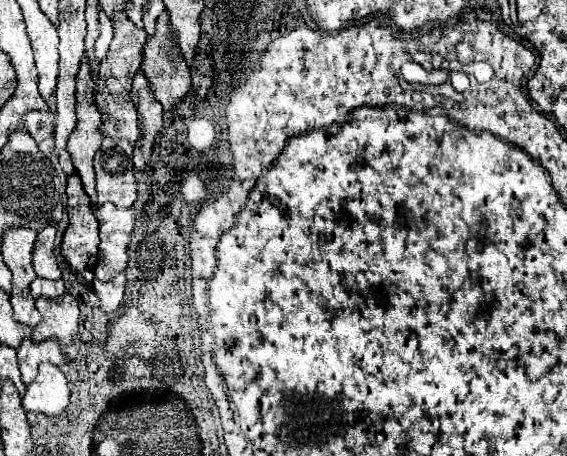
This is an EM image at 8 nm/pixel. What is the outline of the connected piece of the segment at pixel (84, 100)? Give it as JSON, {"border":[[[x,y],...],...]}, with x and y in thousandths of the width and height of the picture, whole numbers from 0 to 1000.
{"border":[[[153,116],[146,121],[143,129],[143,143],[139,143],[139,156],[136,156],[136,204],[132,204],[132,248],[136,248],[136,279],[129,283],[129,292],[122,296],[122,314],[118,314],[118,331],[129,349],[129,362],[136,371],[136,379],[143,384],[143,397],[146,397],[146,410],[150,410],[150,423],[160,432],[160,441],[171,441],[171,419],[168,419],[168,375],[164,375],[164,340],[171,336],[175,318],[178,318],[178,292],[175,292],[175,265],[178,265],[178,252],[171,248],[168,239],[168,221],[164,221],[164,173],[160,173],[160,151],[157,151],[157,125]]]}

